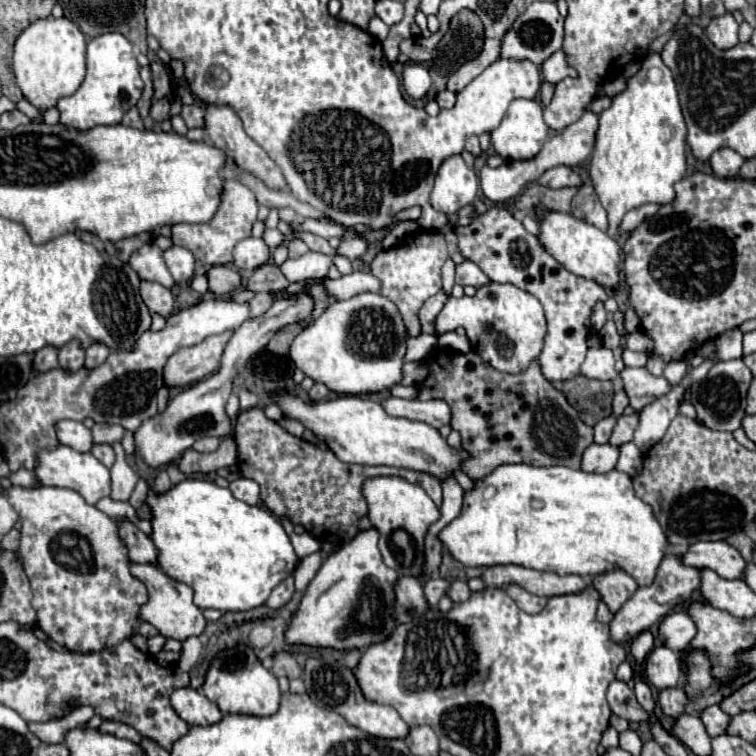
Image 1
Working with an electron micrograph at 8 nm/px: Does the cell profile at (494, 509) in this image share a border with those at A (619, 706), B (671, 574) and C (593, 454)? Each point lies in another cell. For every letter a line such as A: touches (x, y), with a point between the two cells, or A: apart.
A: apart
B: touches (656, 572)
C: touches (597, 472)

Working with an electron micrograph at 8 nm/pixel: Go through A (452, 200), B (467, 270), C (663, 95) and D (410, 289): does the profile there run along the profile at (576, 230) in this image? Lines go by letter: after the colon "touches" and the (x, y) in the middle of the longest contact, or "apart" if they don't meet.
A: apart
B: apart
C: touches (611, 235)
D: apart

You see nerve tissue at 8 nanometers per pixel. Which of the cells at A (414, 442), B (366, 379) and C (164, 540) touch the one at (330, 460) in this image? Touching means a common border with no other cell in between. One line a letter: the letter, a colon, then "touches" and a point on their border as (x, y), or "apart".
A: touches (370, 465)
B: apart
C: touches (269, 510)

